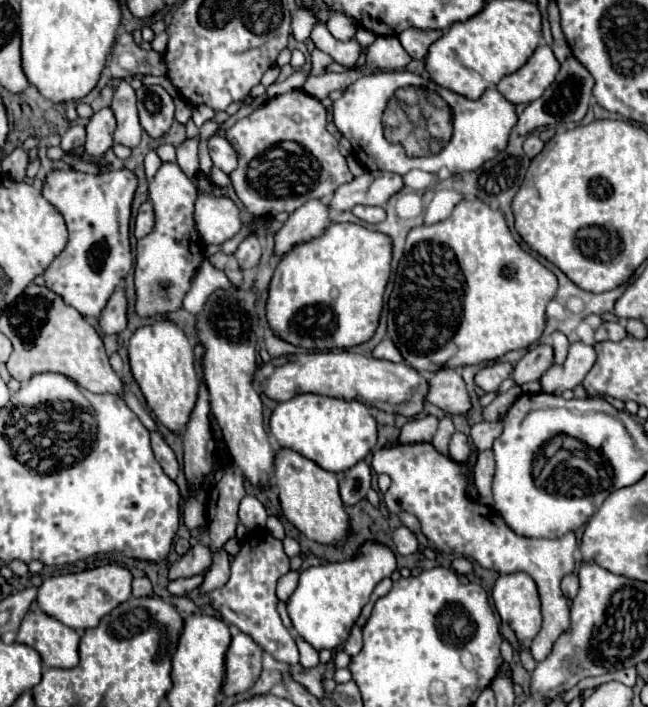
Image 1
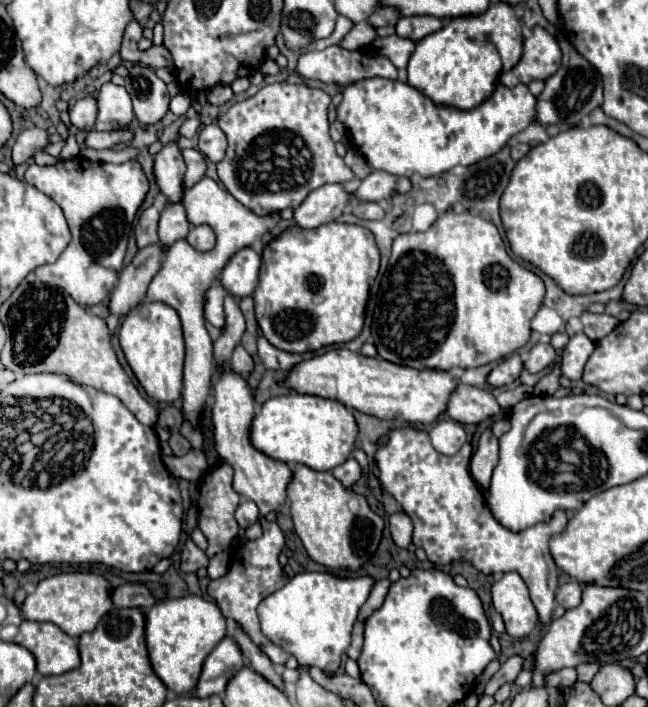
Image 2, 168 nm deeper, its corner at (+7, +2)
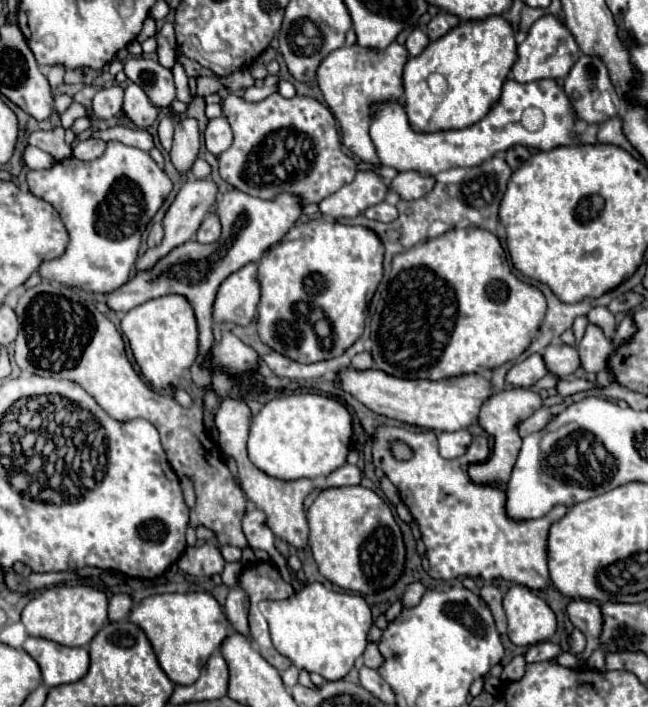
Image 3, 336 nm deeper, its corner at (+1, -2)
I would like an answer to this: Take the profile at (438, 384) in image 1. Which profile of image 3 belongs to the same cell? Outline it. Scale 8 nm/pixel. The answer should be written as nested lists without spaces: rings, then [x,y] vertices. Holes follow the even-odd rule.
[[[511,388],[511,390],[501,390],[491,394],[485,404],[479,410],[479,426],[491,434],[494,440],[493,453],[489,460],[481,464],[471,464],[469,466],[469,476],[477,484],[505,484],[511,476],[511,468],[517,460],[517,452],[521,448],[521,436],[517,434],[517,424],[525,418],[529,418],[535,410],[541,408],[541,396],[525,390],[525,388]]]

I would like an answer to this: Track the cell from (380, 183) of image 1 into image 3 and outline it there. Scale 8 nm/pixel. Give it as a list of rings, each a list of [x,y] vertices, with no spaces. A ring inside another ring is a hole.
[[[403,172],[389,182],[389,190],[393,190],[401,200],[419,200],[433,188],[433,184],[435,178],[423,178],[417,172]]]

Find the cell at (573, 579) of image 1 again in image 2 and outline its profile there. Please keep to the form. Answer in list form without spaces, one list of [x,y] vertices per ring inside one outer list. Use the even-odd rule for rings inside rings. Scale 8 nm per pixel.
[[[567,582],[559,586],[557,590],[557,604],[561,604],[565,610],[577,608],[581,604],[581,584],[579,582]]]

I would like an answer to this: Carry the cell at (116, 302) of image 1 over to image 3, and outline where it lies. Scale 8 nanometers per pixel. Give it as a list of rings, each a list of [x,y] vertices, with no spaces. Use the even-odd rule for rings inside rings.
[[[187,180],[187,182],[181,186],[181,190],[179,190],[179,194],[175,196],[175,200],[173,200],[173,204],[169,206],[169,210],[165,212],[165,218],[163,218],[163,230],[165,230],[163,242],[161,242],[159,246],[155,246],[155,248],[149,248],[149,250],[137,260],[137,264],[135,264],[137,270],[145,272],[145,270],[153,268],[153,264],[157,264],[157,260],[161,260],[163,256],[167,256],[173,248],[177,248],[177,246],[181,246],[183,242],[191,240],[191,238],[195,236],[197,228],[201,226],[203,218],[205,218],[205,216],[211,212],[211,208],[215,206],[215,202],[217,202],[217,186],[215,186],[211,180]]]

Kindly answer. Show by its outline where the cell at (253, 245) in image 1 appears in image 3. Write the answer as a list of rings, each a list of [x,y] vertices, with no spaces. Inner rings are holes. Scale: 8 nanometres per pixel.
[[[245,264],[229,276],[217,290],[217,300],[213,306],[215,322],[237,322],[241,326],[249,324],[257,312],[261,298],[261,288],[257,280],[257,264]]]

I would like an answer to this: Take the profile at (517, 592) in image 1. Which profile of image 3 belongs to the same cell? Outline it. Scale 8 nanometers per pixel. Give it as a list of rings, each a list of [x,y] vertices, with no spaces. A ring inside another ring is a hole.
[[[511,586],[503,596],[503,608],[509,624],[509,640],[517,646],[531,646],[549,640],[555,634],[557,620],[551,608],[529,588]]]

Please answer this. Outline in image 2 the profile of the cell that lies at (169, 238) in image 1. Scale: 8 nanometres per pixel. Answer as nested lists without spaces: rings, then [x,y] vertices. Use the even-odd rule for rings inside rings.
[[[175,142],[163,146],[163,150],[155,156],[155,178],[161,194],[167,196],[167,202],[181,200],[183,196],[183,176],[185,162],[181,150]]]

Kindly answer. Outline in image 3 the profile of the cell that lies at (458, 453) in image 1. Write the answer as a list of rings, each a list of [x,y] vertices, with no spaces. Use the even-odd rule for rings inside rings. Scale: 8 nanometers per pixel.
[[[467,430],[455,432],[439,432],[439,454],[443,458],[457,458],[463,456],[471,444],[473,436]]]

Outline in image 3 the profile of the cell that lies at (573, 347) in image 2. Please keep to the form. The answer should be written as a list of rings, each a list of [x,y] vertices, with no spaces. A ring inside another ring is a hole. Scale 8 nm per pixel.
[[[589,324],[583,340],[577,346],[581,368],[585,372],[599,372],[607,368],[607,358],[613,354],[613,344],[603,336],[603,332]]]

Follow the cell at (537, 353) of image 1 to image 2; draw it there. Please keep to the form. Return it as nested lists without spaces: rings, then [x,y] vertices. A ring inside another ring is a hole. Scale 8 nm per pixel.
[[[535,344],[525,360],[525,368],[533,374],[545,370],[549,364],[553,364],[557,358],[557,352],[551,344]]]

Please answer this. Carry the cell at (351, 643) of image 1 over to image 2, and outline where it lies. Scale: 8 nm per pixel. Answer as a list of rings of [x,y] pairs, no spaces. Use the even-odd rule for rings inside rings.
[[[357,622],[353,626],[353,640],[351,640],[351,646],[347,650],[347,656],[351,660],[357,660],[361,654],[361,648],[363,648],[363,622]]]

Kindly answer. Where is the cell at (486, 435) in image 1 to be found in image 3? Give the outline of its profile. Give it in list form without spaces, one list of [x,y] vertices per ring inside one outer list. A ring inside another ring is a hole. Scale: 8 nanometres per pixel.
[[[551,406],[551,408],[539,408],[533,416],[529,416],[529,420],[523,420],[519,426],[517,426],[517,430],[519,430],[519,436],[523,438],[523,436],[527,436],[527,434],[531,434],[531,432],[537,432],[537,430],[541,430],[555,414],[559,414],[561,410],[559,410],[559,406]]]

